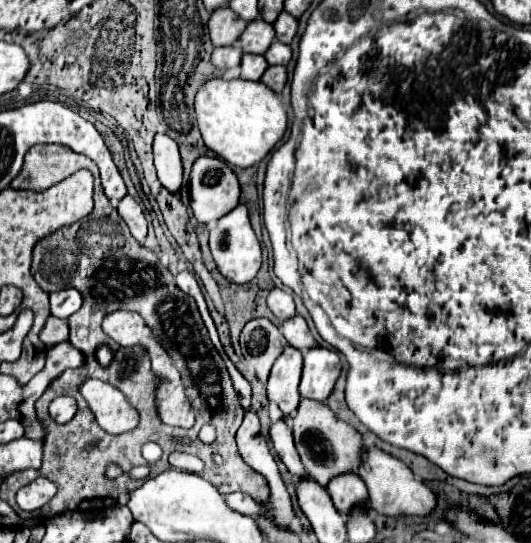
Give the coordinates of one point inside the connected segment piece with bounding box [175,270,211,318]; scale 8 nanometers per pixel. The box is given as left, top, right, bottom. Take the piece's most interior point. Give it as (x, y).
(185, 281)

